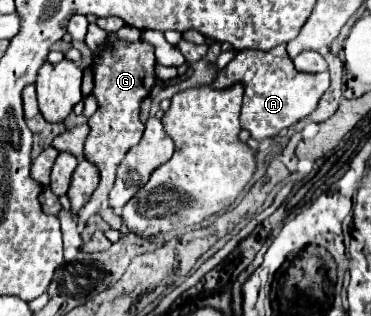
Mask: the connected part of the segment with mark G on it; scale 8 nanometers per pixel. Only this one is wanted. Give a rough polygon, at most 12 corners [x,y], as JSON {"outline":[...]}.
{"outline":[[110,34],[94,56],[98,110],[84,156],[100,184],[78,224],[98,214],[144,124],[154,48]]}

